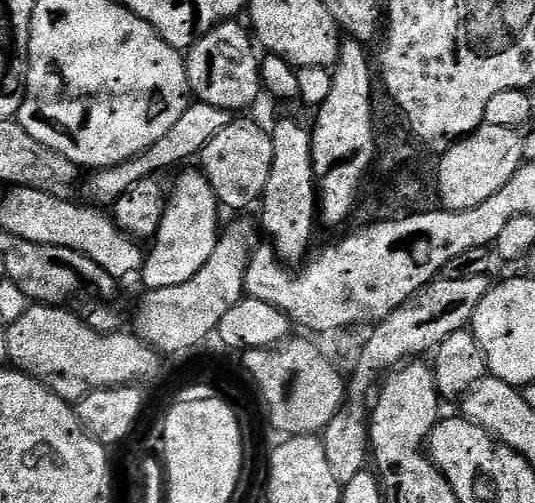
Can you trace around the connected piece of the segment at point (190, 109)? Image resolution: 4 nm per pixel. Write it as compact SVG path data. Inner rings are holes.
M193 101L184 110L178 124L174 124L174 128L170 128L170 132L166 132L166 136L162 136L162 140L158 140L150 148L146 148L141 154L126 160L120 166L105 166L89 173L92 175L89 178L87 175L82 186L83 193L84 190L88 193L87 201L100 208L111 207L112 203L118 200L118 196L122 196L122 192L126 192L126 188L138 184L138 180L159 175L164 172L160 170L168 170L171 166L180 168L191 163L188 161L191 158L193 161L200 155L202 148L206 148L206 144L210 144L210 140L214 140L214 136L218 136L218 132L222 132L222 128L226 128L226 124L230 124L232 121L234 121L233 115L227 110L216 108L213 104Z

